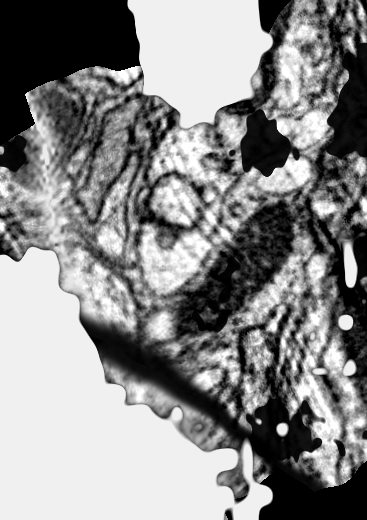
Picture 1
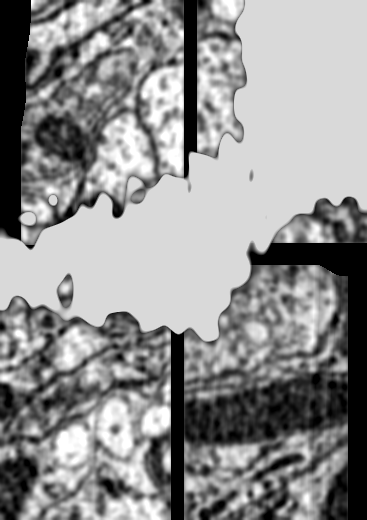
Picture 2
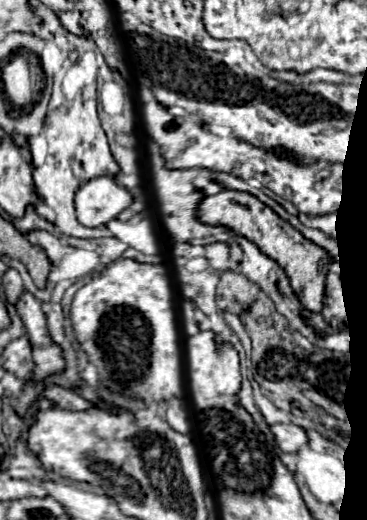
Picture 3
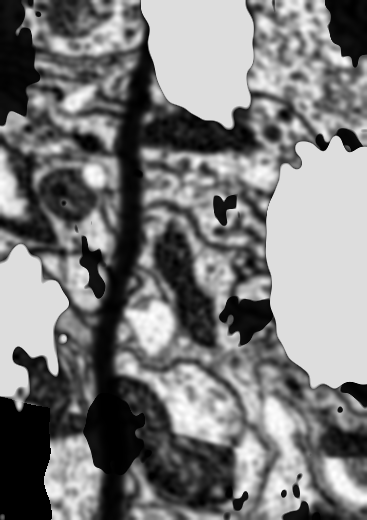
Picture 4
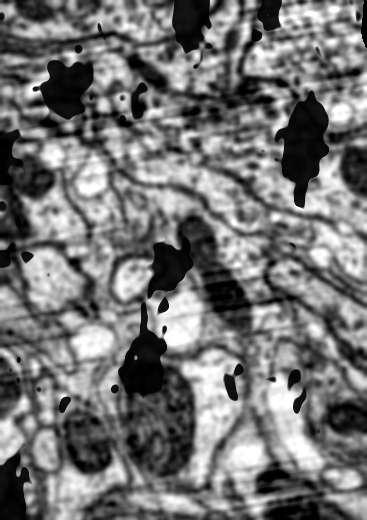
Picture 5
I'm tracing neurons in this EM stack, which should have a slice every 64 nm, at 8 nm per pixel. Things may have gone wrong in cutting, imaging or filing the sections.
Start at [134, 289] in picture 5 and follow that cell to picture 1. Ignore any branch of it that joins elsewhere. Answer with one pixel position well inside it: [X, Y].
[172, 201]

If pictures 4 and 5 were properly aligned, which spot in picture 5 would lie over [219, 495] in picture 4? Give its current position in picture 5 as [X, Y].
[177, 461]

